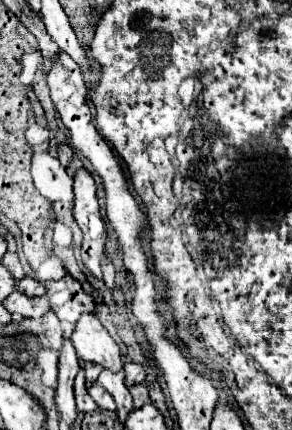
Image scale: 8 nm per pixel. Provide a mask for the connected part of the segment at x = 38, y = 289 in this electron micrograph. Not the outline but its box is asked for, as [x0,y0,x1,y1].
[18,276,46,298]

